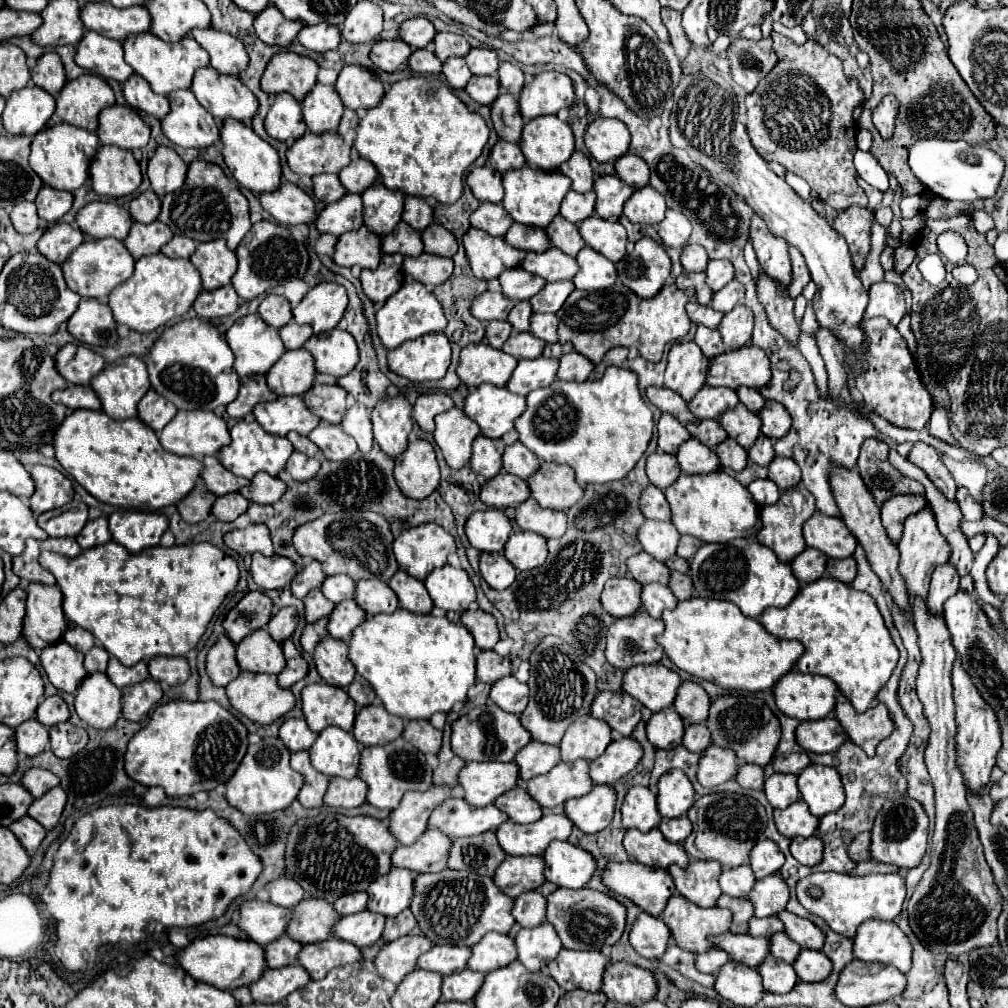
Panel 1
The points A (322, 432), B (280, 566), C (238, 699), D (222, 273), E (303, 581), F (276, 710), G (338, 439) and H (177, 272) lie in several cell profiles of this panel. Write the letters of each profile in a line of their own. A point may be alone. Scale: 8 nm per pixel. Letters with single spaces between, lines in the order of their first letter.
A G
B
C F
D
E
H

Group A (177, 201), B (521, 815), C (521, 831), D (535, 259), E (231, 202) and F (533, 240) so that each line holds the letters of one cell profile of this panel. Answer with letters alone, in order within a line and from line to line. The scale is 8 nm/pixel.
A E
B
C
D
F

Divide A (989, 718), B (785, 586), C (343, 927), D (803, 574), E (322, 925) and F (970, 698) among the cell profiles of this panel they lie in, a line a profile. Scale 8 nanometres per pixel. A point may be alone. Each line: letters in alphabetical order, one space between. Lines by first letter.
A F
B
C
D
E

